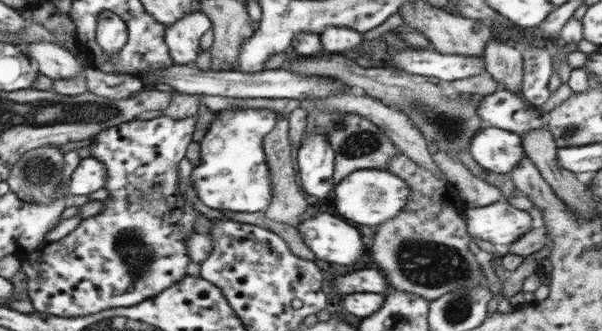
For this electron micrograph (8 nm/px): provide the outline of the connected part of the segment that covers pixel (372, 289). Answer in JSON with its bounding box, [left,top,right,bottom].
[333,268,391,294]

